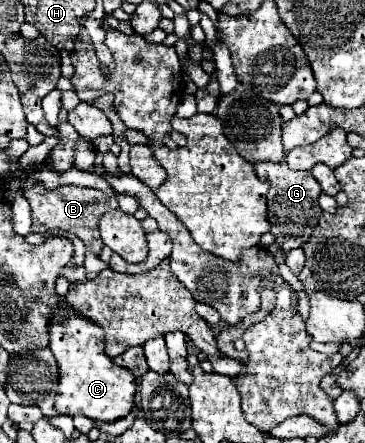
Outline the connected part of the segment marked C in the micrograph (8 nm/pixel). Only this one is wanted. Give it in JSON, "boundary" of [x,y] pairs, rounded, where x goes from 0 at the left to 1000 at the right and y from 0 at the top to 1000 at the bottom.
{"boundary":[[[164,686],[137,713],[137,790],[159,817],[159,885],[148,921],[186,939],[241,939],[274,953],[340,944],[367,921],[373,853],[307,817],[285,795],[285,740],[214,713],[186,686]]]}

